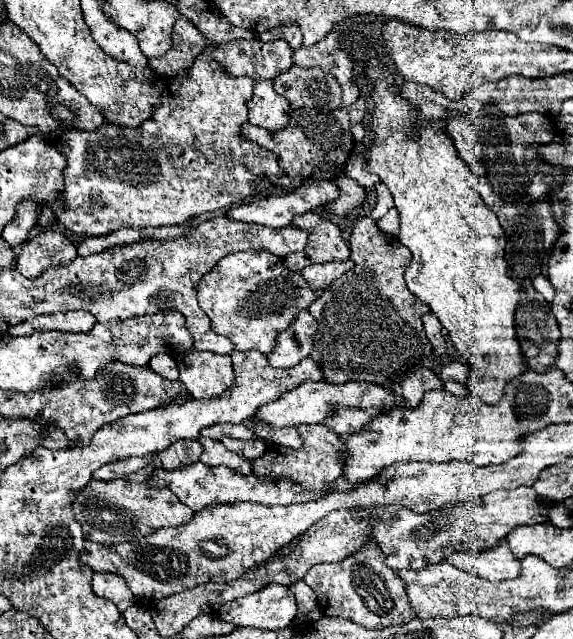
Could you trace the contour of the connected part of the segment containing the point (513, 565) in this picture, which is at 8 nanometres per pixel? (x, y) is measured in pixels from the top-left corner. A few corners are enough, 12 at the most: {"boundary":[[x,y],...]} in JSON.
{"boundary":[[500,544],[484,554],[484,578],[512,580],[520,562]]}

